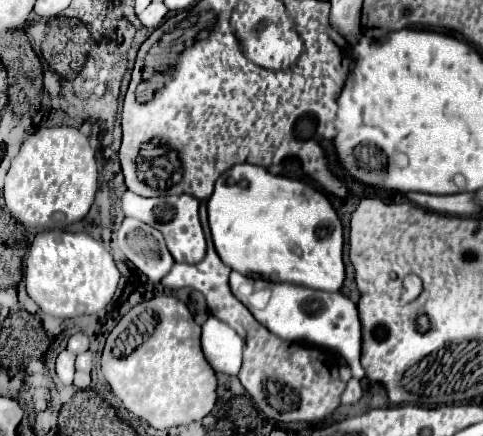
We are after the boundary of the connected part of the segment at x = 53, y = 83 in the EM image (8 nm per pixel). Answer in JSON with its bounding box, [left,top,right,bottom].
[43,70,61,97]

